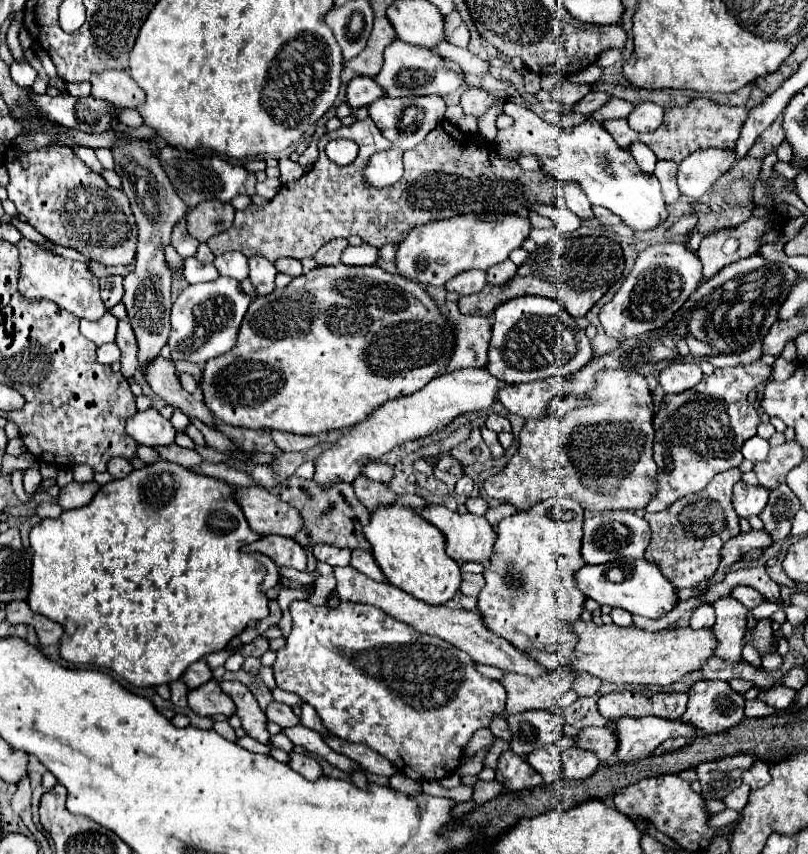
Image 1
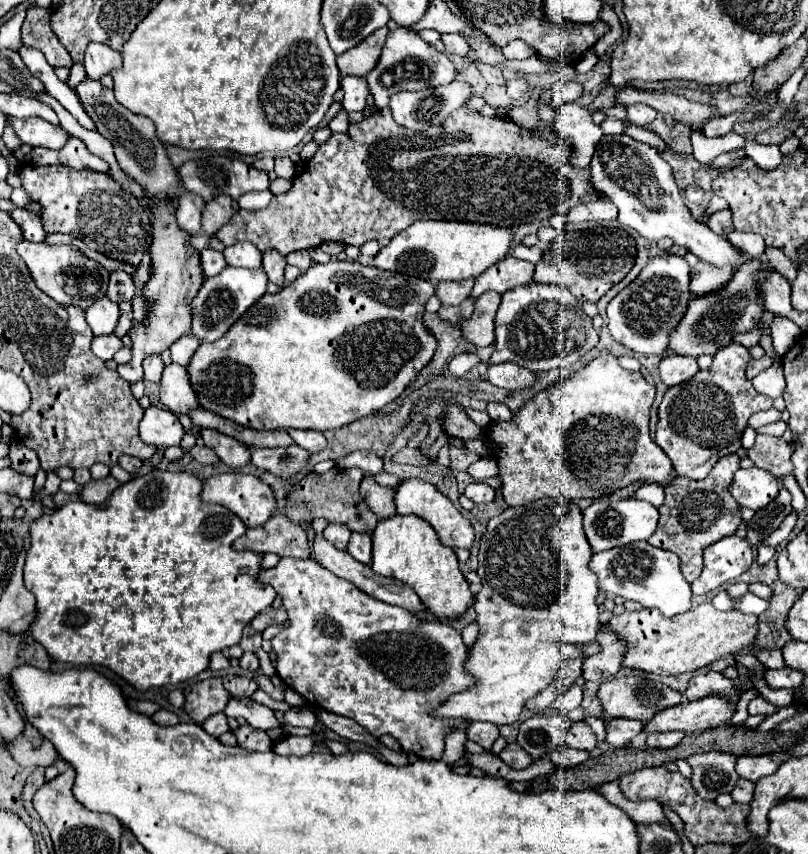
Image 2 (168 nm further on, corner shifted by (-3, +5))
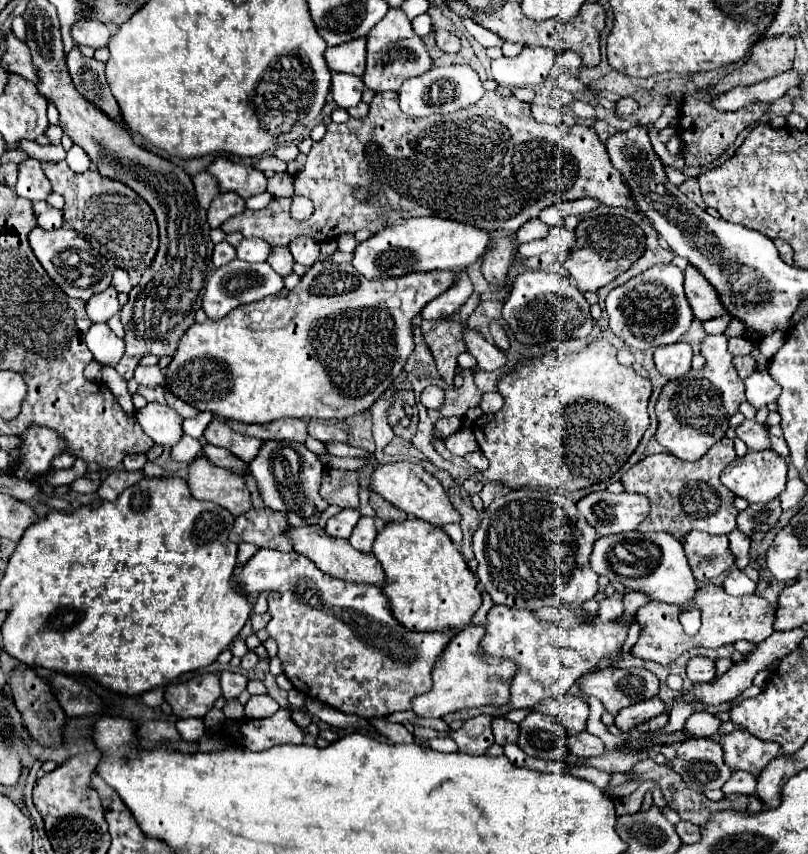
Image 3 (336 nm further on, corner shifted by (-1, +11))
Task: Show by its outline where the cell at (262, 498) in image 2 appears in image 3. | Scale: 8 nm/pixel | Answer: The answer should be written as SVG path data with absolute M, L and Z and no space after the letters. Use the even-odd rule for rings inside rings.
M198 456L194 462L190 462L186 482L190 494L196 500L214 502L230 510L234 516L244 514L252 508L244 478L238 478L238 474L230 474L228 470L214 466L206 456Z

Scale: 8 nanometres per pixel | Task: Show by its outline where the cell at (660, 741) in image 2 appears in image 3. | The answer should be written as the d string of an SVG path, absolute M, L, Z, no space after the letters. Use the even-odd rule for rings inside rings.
M660 714L660 716L656 716L656 718L650 718L650 720L642 722L642 724L638 724L636 730L638 730L638 732L654 732L654 730L658 730L658 728L664 728L666 724L668 724L668 714Z

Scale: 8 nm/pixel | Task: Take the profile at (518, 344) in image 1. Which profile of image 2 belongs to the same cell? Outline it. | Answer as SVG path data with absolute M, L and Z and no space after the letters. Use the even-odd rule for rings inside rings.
M526 284L504 292L494 328L496 350L490 356L490 362L514 362L532 372L572 368L572 364L598 344L592 318L582 312L578 300L568 290L556 288L554 284Z

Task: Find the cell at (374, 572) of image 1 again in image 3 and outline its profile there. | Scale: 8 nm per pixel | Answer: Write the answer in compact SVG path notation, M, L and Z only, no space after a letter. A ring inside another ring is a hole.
M362 516L358 526L354 528L352 536L348 538L350 544L360 550L360 552L370 552L372 550L372 542L376 538L376 524L374 524L374 518L368 518L368 516Z

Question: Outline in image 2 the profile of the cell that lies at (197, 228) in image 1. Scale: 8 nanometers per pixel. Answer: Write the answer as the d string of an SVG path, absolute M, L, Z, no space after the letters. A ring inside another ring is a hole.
M218 196L214 200L210 200L202 212L202 228L208 236L216 234L218 228L222 228L224 222L228 222L232 218L232 214L236 212L236 208L240 210L238 204L234 204L234 200L228 196Z

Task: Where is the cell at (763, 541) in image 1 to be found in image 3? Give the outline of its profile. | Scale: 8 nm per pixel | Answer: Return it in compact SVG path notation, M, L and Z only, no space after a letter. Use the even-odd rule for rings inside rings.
M690 530L684 534L682 544L692 574L698 582L712 580L734 564L726 536L710 536L700 530Z

